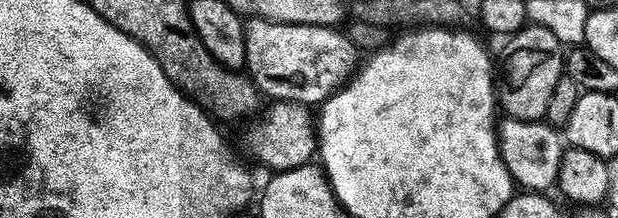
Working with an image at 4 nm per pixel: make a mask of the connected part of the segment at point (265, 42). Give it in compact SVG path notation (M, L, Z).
M250 18L244 24L244 46L246 47L246 63L244 65L245 71L248 73L251 80L254 81L254 87L258 89L263 97L270 96L271 101L276 100L294 100L297 104L305 104L307 106L318 106L333 96L351 76L355 75L356 69L359 67L360 57L359 49L354 47L350 41L349 35L345 31L339 30L337 27L331 26L325 28L324 26L316 26L315 24L281 24L280 22L272 22L271 20L260 20L257 18Z

